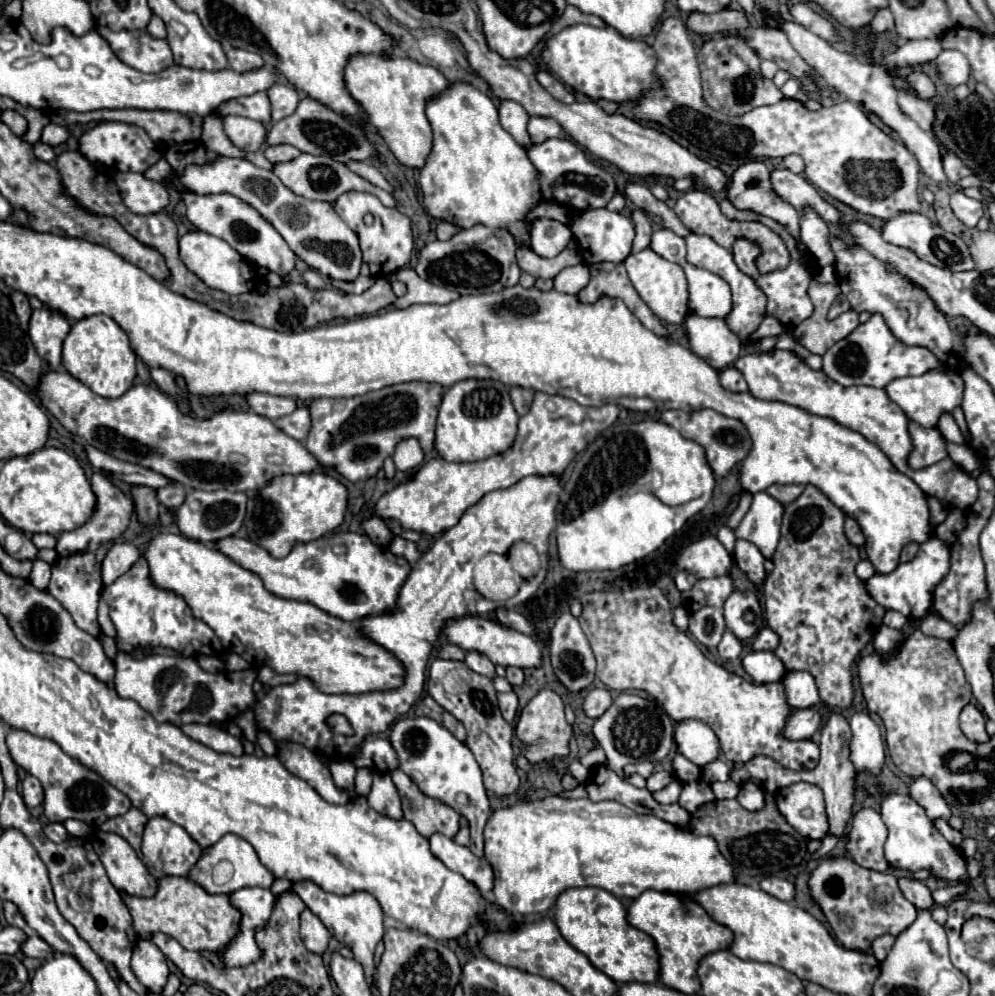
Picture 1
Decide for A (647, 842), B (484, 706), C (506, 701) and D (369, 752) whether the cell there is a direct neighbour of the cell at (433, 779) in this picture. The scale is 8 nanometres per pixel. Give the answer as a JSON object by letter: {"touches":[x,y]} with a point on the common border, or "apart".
{"A":{"touches":[482,835]},"B":{"touches":[479,767]},"C":"apart","D":{"touches":[395,752]}}

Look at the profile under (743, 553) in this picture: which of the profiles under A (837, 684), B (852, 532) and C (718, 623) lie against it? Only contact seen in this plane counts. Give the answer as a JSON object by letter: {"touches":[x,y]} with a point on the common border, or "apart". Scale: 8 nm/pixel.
{"A":{"touches":[764,577]},"B":"apart","C":"apart"}

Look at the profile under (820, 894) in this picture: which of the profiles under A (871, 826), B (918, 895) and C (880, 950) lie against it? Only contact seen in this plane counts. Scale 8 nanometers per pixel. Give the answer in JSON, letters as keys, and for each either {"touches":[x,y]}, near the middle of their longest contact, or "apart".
{"A":{"touches":[865,867]},"B":{"touches":[905,896]},"C":{"touches":[880,936]}}

